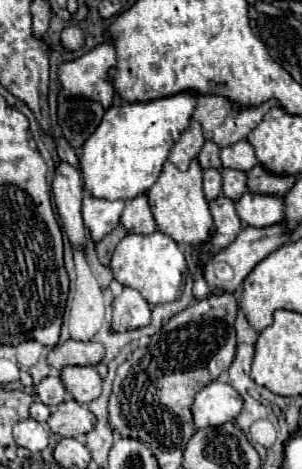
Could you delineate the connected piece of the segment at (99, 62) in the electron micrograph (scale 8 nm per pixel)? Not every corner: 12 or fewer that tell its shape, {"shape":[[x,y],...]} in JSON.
{"shape":[[106,41],[60,65],[66,97],[94,99],[108,109],[114,87],[108,69],[114,45]]}

